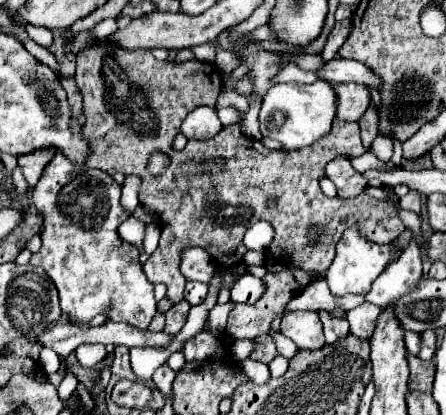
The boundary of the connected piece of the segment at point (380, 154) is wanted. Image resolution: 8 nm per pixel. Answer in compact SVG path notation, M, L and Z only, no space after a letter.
M376 136L376 138L374 138L374 142L372 142L370 152L372 152L372 154L378 158L378 160L388 162L388 160L392 158L392 154L394 154L392 140L388 140L386 136Z

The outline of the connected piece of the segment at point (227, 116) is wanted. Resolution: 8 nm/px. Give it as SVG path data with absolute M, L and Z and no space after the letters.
M233 107L218 109L217 115L223 126L232 125L239 121L239 112Z

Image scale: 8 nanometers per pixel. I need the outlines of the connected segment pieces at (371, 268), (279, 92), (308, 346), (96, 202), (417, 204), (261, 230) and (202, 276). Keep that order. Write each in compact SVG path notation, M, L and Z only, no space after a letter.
M352 226L348 228L340 242L336 244L336 258L332 262L332 266L328 268L328 286L330 286L330 292L334 296L346 296L346 294L366 294L370 292L370 286L372 282L392 264L400 258L402 254L402 248L394 248L392 244L374 244L370 240L366 240L358 226Z
M316 80L306 86L276 84L264 96L264 102L260 108L260 130L262 130L262 136L280 140L286 150L296 150L296 148L314 144L324 134L328 134L334 116L336 116L336 106L334 106L332 84L324 80Z
M298 310L284 316L280 332L302 350L318 350L326 344L322 334L322 322L312 310Z
M56 154L46 166L38 184L34 186L32 202L36 210L44 216L44 222L40 234L42 248L32 254L30 264L42 268L52 278L60 292L60 306L64 314L68 318L80 320L76 322L80 328L88 328L88 320L92 320L96 314L106 314L110 322L126 322L134 328L146 330L156 314L154 284L148 282L142 270L142 264L138 260L140 252L118 236L118 226L126 218L130 218L130 212L120 206L120 186L112 180L112 176L94 168L78 170L76 166L72 166L72 162L64 160L64 156Z
M409 191L408 194L403 196L400 199L400 207L403 210L411 210L420 215L420 219L423 220L421 216L421 201L420 201L420 195L417 191Z
M256 222L252 228L246 230L244 236L244 246L248 250L256 250L256 252L266 252L266 248L272 242L272 226L268 222Z
M186 248L180 254L180 272L186 280L198 280L198 282L210 282L214 276L214 260L204 252L204 248Z

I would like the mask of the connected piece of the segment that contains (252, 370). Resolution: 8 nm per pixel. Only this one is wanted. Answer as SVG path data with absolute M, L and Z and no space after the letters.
M247 358L242 362L238 362L238 364L240 364L240 367L249 380L255 384L265 384L271 378L269 367L264 363Z

